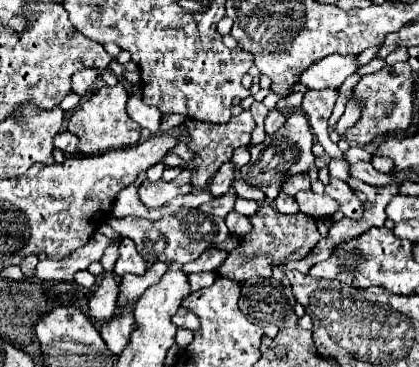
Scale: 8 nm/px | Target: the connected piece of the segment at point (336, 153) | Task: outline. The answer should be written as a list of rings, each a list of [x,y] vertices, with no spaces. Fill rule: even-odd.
[[[324,88],[324,90],[308,90],[302,100],[302,112],[304,116],[308,116],[308,122],[312,126],[316,140],[324,146],[324,150],[332,158],[342,158],[342,152],[330,140],[328,133],[328,119],[333,112],[337,98],[338,90]]]

